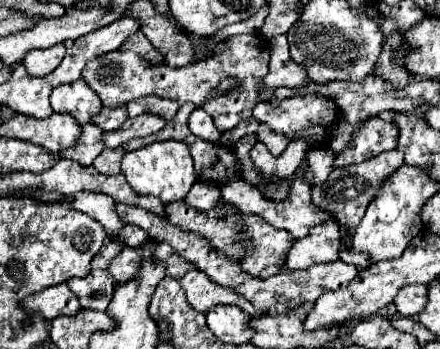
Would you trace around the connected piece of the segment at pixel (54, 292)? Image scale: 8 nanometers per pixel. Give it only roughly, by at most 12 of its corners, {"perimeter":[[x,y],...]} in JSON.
{"perimeter":[[65,283],[29,295],[21,305],[49,321],[83,311]]}

